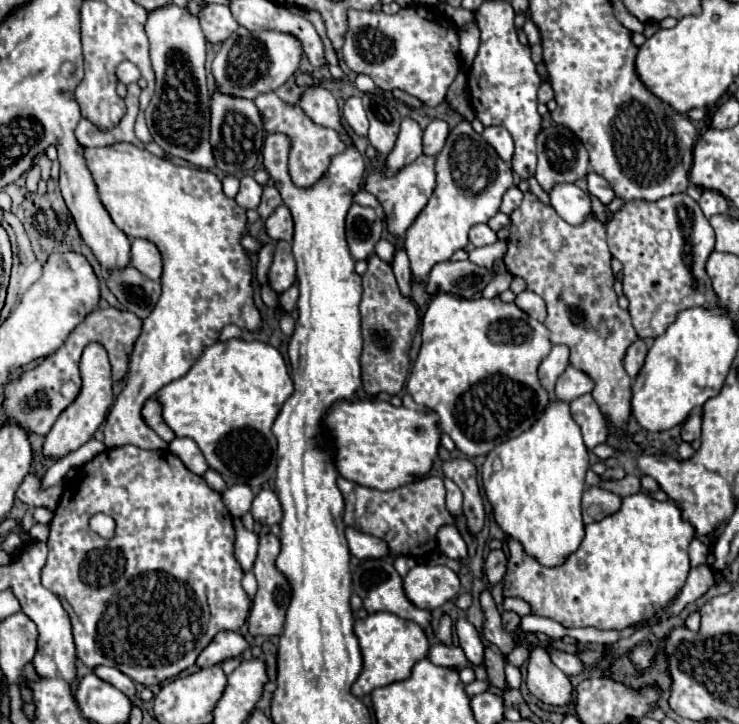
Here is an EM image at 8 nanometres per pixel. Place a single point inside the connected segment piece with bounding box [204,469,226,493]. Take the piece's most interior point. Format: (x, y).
(214, 480)

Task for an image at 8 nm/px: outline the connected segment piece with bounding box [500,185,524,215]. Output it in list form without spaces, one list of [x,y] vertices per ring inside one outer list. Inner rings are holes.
[[[514,185],[514,187],[510,187],[506,193],[504,193],[504,201],[502,201],[502,207],[500,207],[500,211],[502,213],[506,213],[506,215],[510,215],[520,203],[522,203],[522,197],[524,197],[524,193]]]

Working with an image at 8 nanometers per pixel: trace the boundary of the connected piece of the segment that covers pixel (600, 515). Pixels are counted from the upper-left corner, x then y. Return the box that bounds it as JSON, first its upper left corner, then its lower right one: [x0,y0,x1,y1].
[582,487,622,523]

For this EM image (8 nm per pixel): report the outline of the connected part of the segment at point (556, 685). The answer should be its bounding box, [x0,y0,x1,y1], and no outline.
[514,627,572,705]

